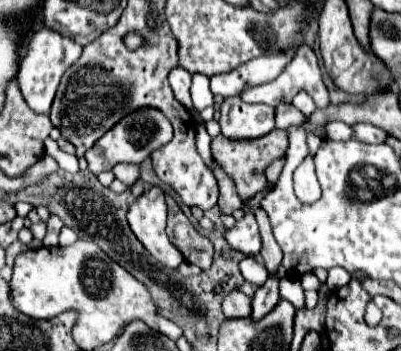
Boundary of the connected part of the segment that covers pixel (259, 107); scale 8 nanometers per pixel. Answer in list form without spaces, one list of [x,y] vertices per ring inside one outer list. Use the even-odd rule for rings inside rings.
[[[231,96],[221,104],[221,132],[231,140],[259,138],[275,128],[273,108],[267,104],[247,104]]]

